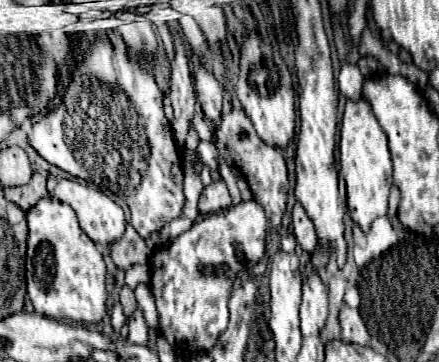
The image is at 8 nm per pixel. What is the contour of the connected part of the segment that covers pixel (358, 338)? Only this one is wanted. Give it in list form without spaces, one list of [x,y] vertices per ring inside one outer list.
[[[341,304],[339,324],[341,324],[341,338],[345,342],[371,346],[371,336],[369,336],[367,328],[365,328],[365,322],[361,320],[361,316],[359,316],[359,312],[355,308],[349,308],[347,304]]]

